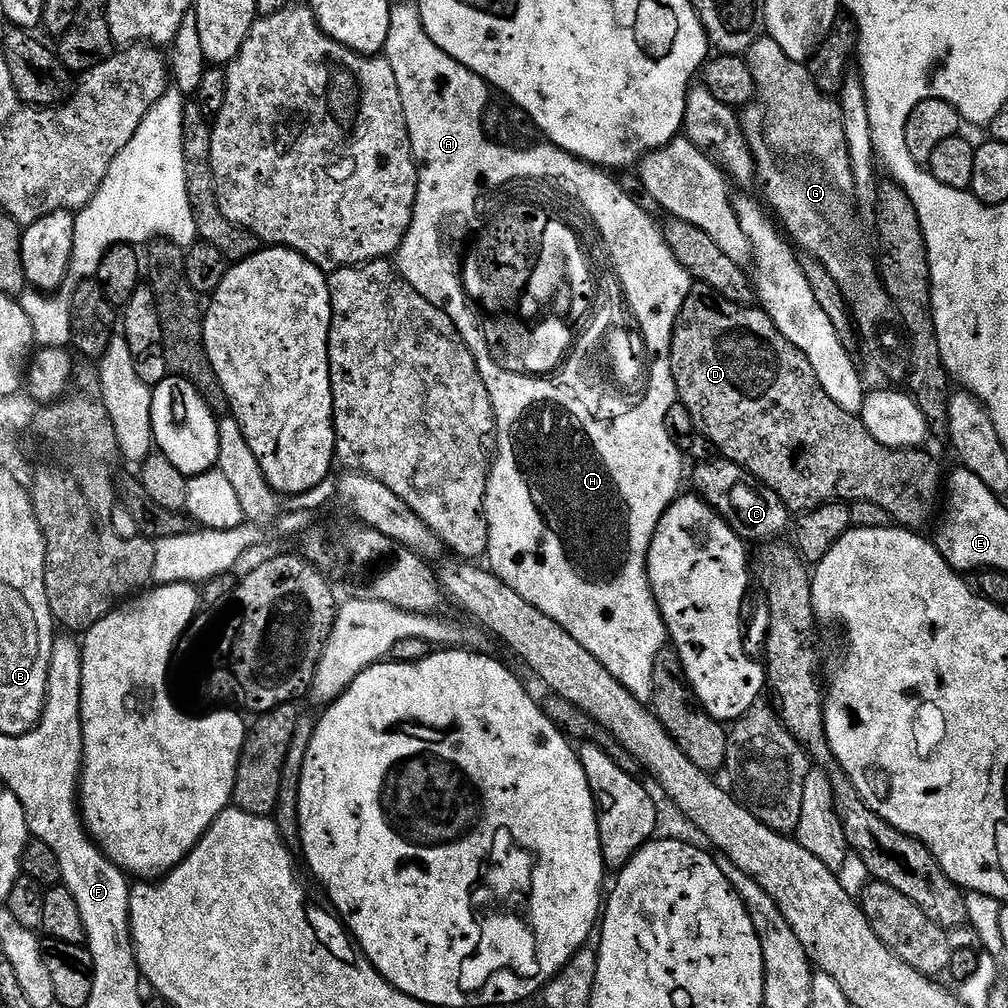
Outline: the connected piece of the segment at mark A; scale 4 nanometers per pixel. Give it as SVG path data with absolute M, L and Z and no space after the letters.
M397 3L393 7L383 55L394 72L398 94L404 95L404 125L408 127L408 145L412 148L418 176L496 176L496 148L480 140L480 104L484 104L489 85L469 68L450 58L428 37L415 3Z

